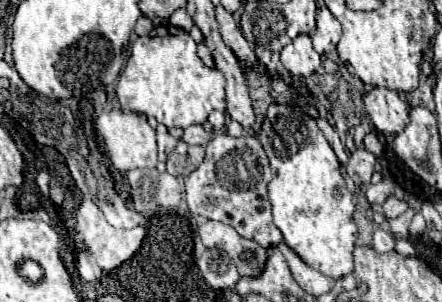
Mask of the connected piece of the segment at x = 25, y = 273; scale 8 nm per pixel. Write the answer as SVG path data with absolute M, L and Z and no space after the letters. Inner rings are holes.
M25 260L25 262L19 266L19 272L21 272L21 276L23 276L25 280L29 280L29 282L33 282L33 284L41 282L41 278L43 278L43 268L41 268L37 262L33 262L33 260Z

